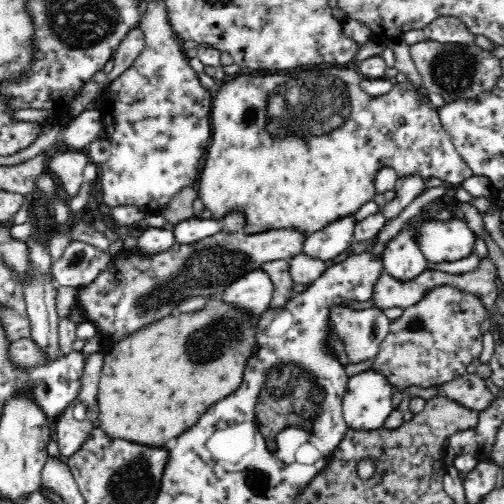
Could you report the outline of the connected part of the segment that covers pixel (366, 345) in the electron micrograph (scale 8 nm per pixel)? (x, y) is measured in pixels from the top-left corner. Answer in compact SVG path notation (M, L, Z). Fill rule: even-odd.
M332 306L330 321L344 343L350 363L354 364L378 354L382 341L388 336L391 324L383 310L376 306L366 310Z

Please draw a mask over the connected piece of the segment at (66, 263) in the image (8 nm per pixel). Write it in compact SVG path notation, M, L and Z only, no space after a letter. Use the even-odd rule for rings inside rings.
M72 241L63 256L53 262L51 273L57 287L87 286L108 269L113 256L84 242Z

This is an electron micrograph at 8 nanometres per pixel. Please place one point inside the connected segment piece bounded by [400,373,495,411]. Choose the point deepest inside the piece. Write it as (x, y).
(470, 391)

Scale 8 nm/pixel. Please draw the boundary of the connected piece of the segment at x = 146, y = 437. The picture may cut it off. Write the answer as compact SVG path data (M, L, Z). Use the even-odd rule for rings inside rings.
M222 297L206 299L208 302L202 310L166 316L127 334L110 350L103 351L96 397L96 422L106 431L106 435L152 447L164 447L170 439L194 426L212 404L241 388L246 362L256 352L258 321L244 310L223 302Z

